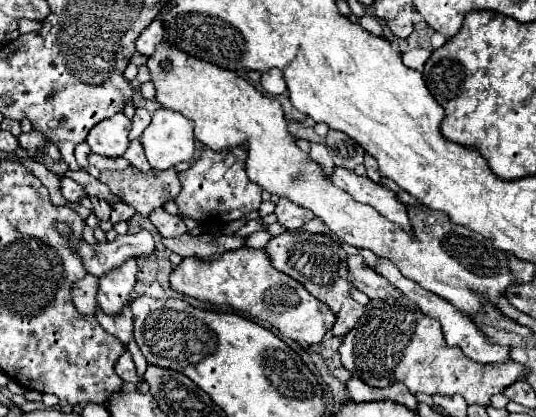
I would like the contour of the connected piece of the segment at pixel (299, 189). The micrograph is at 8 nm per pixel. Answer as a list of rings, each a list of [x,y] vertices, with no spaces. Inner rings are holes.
[[[166,40],[162,44],[158,44],[158,48],[152,52],[152,56],[148,56],[146,66],[150,70],[150,82],[156,88],[156,96],[154,98],[160,102],[160,106],[176,110],[176,112],[184,114],[188,120],[192,120],[194,122],[196,140],[200,140],[204,146],[208,146],[208,148],[212,148],[216,152],[248,144],[246,172],[248,172],[248,178],[252,182],[256,182],[258,186],[262,186],[270,194],[286,196],[294,204],[302,204],[302,208],[312,210],[314,216],[322,218],[322,222],[342,242],[352,244],[356,248],[368,248],[376,256],[388,258],[390,262],[394,262],[398,266],[398,270],[406,278],[418,282],[422,288],[434,292],[434,294],[446,298],[450,304],[454,304],[464,314],[472,316],[472,314],[482,312],[480,300],[490,300],[492,304],[496,304],[496,300],[514,282],[510,272],[508,272],[508,262],[506,262],[508,256],[506,256],[506,252],[496,250],[492,246],[492,242],[486,240],[484,236],[480,236],[480,234],[476,234],[476,232],[472,232],[468,228],[462,228],[458,224],[450,224],[450,220],[448,220],[448,216],[444,212],[428,210],[428,208],[424,208],[420,204],[418,206],[410,204],[408,206],[408,214],[410,214],[410,222],[414,226],[414,236],[410,236],[398,224],[394,224],[394,222],[386,220],[382,214],[378,214],[372,206],[356,202],[354,198],[350,198],[350,194],[346,194],[344,190],[338,190],[332,182],[326,182],[324,176],[322,176],[320,166],[314,160],[310,160],[310,156],[304,154],[298,148],[298,144],[290,138],[280,102],[274,100],[274,98],[264,96],[262,92],[258,92],[248,80],[238,76],[234,70],[218,68],[216,64],[206,64],[206,60],[198,60],[194,56],[186,56],[186,52],[178,52],[178,48],[166,44]]]

